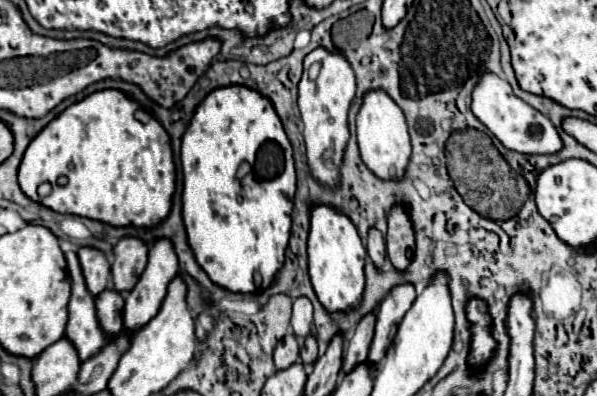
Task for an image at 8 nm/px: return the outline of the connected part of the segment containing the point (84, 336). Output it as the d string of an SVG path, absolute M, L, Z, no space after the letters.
M70 248L64 252L64 256L68 262L68 272L72 276L72 296L68 302L66 336L76 346L80 360L86 360L88 356L92 356L92 352L100 352L100 348L106 344L106 336L96 316L94 296L86 288L86 280L76 250Z

